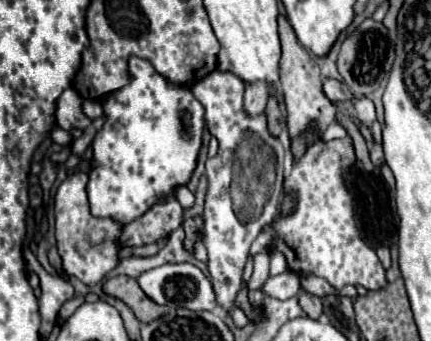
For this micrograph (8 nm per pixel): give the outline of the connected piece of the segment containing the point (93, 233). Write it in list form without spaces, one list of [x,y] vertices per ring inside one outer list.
[[[75,173],[59,185],[55,195],[55,235],[59,255],[63,257],[63,273],[94,286],[117,265],[121,225],[113,219],[97,219],[89,213],[85,185],[87,173]]]

